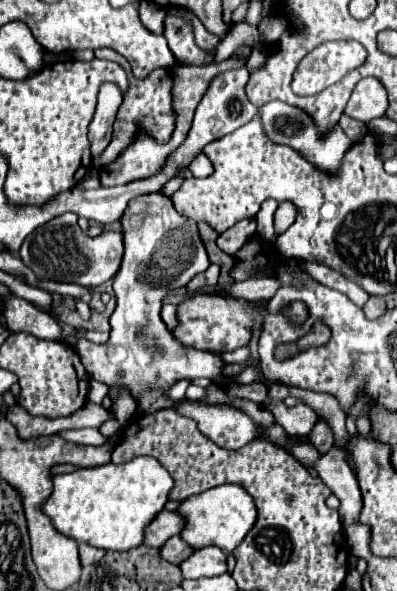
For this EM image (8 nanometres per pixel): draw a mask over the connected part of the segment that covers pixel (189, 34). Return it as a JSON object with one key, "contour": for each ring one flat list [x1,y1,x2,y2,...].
{"contour":[[182,16,164,18,164,36,176,62,180,62,182,66,206,66,214,60,214,54,200,50,194,40,192,24]]}

